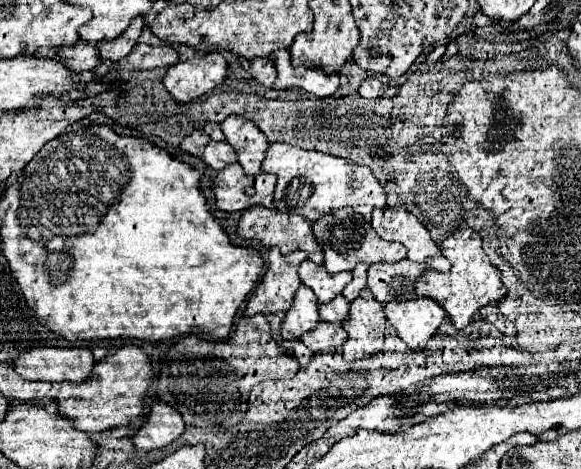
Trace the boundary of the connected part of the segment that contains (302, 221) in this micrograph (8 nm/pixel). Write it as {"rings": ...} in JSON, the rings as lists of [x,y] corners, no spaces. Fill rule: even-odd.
{"rings":[[[255,205],[255,207],[249,207],[241,215],[237,233],[241,237],[245,237],[245,239],[259,239],[259,241],[263,241],[269,247],[279,247],[283,255],[287,255],[291,251],[297,251],[297,249],[303,249],[303,251],[309,253],[309,259],[313,263],[323,265],[323,249],[319,247],[319,243],[317,243],[317,239],[313,235],[311,221],[301,217],[301,215],[289,215],[289,213],[281,213],[277,209],[267,209],[267,207]]]}

